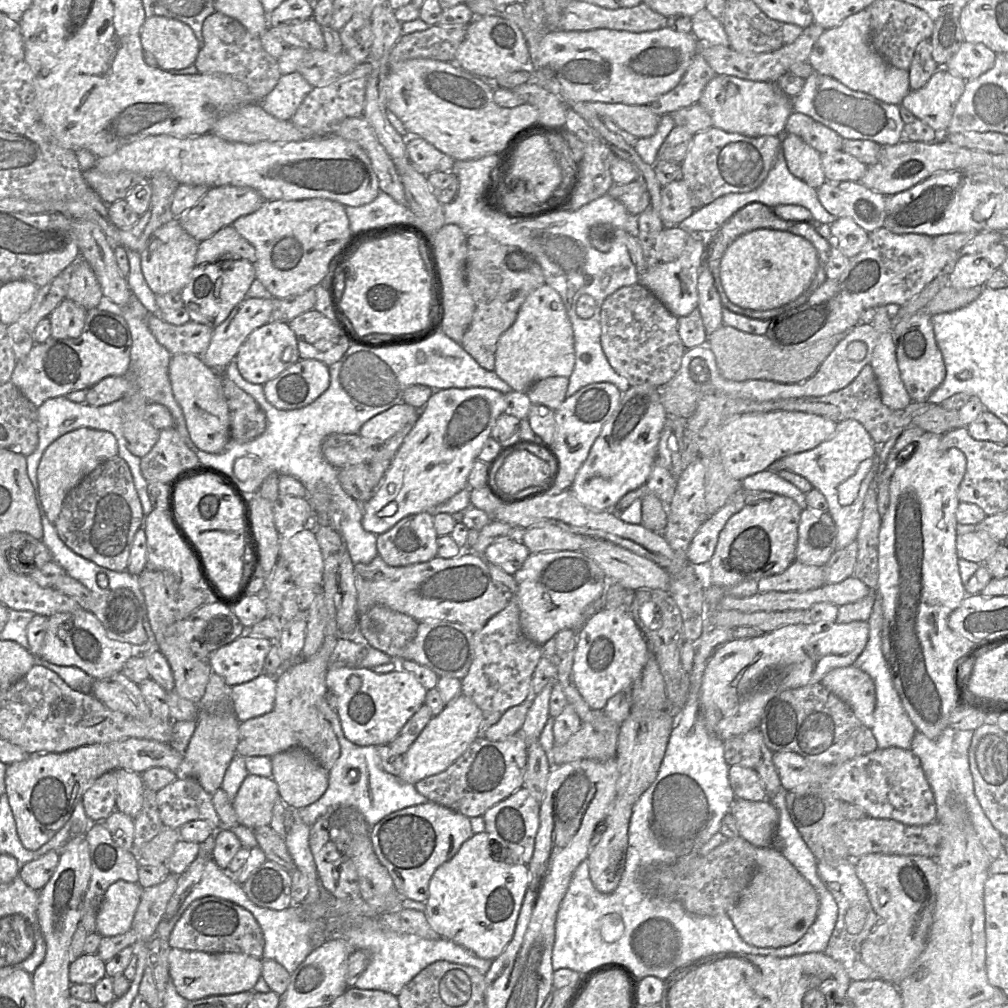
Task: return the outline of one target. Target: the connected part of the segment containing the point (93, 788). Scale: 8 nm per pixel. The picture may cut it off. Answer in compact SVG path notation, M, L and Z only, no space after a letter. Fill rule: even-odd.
M110 771L96 779L82 795L86 815L94 822L103 822L116 810L117 779Z

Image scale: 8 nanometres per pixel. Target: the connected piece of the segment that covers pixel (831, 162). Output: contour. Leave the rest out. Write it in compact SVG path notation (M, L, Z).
M842 151L821 154L821 163L827 181L859 182L868 166L856 157Z

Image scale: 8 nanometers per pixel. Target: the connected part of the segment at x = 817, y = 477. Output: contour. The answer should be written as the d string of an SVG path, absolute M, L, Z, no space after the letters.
M854 419L837 423L834 434L815 448L782 458L785 469L806 478L819 490L828 503L828 513L837 527L837 548L844 548L856 540L863 517L863 504L868 489L874 484L874 476L879 463L877 445L865 427Z

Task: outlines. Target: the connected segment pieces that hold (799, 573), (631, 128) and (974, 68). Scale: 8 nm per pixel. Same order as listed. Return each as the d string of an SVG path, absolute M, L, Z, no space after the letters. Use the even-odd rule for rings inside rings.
M794 561L785 571L757 581L759 593L770 591L807 591L826 584L822 566Z
M584 102L600 118L609 118L620 128L638 139L653 136L658 128L660 116L649 105L626 105L619 103Z
M964 41L943 68L965 81L972 80L994 66L996 54L982 43Z

